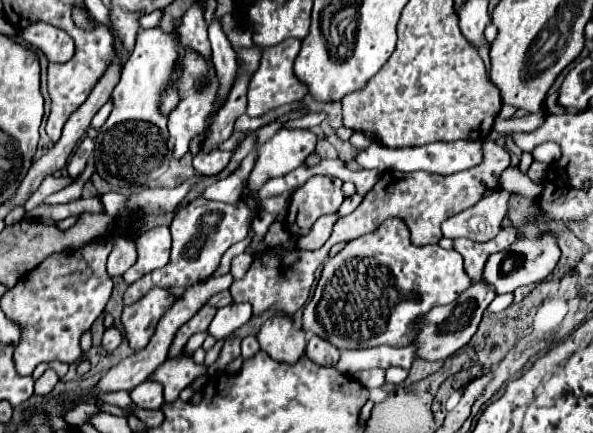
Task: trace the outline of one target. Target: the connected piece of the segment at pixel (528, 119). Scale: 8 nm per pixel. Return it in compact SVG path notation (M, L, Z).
M527 113L523 117L511 117L511 119L501 119L497 117L495 119L495 131L507 131L507 133L513 133L513 131L533 131L537 129L541 123L545 121L545 115L543 113Z

